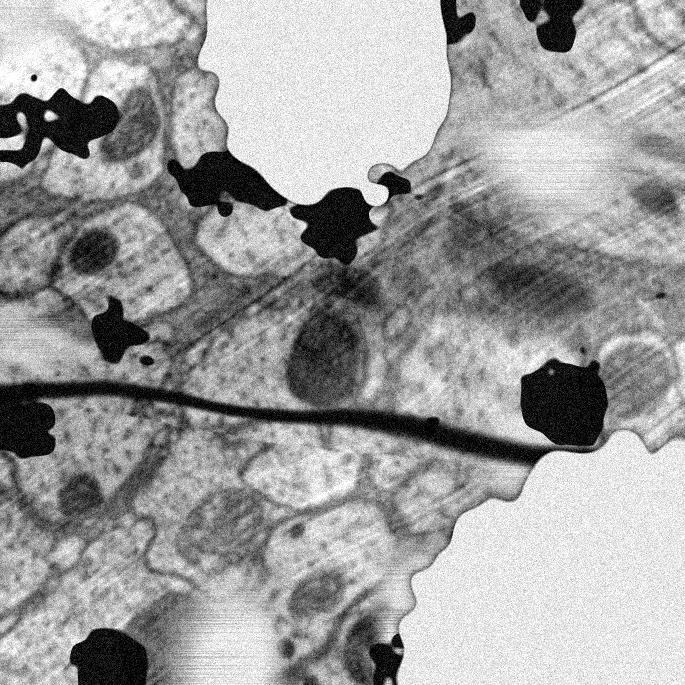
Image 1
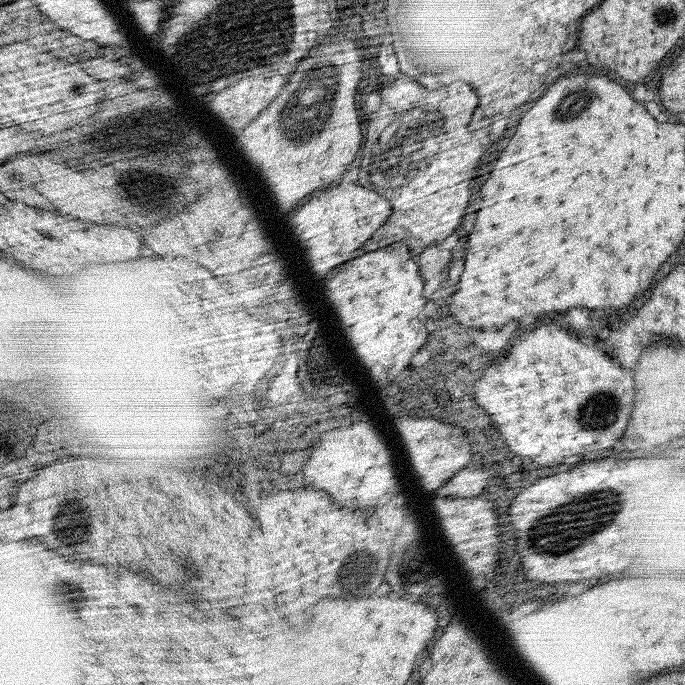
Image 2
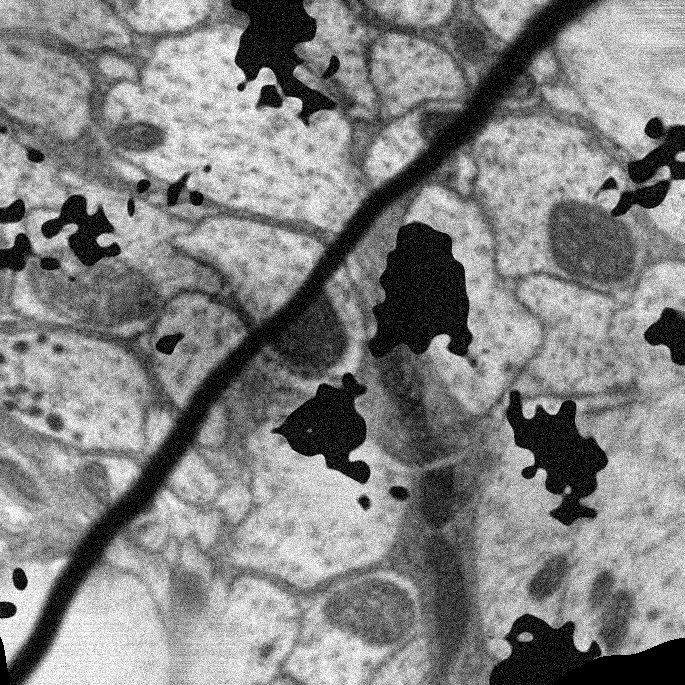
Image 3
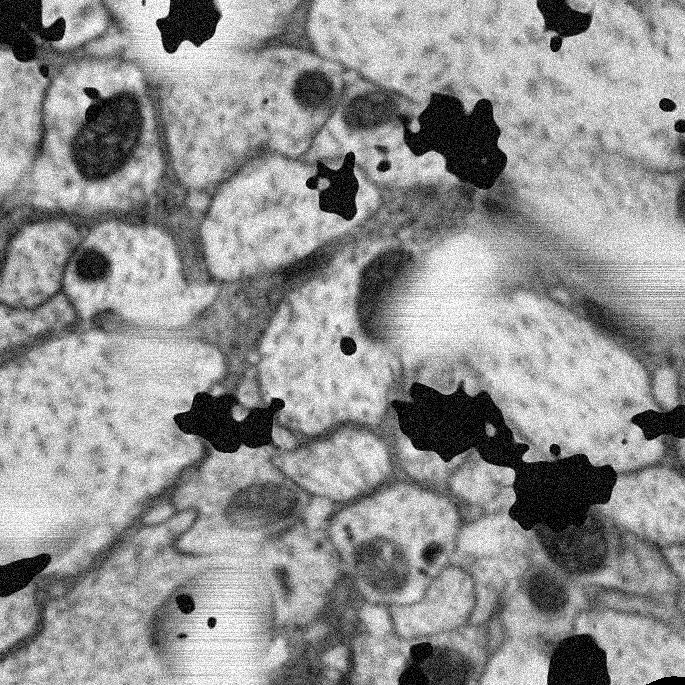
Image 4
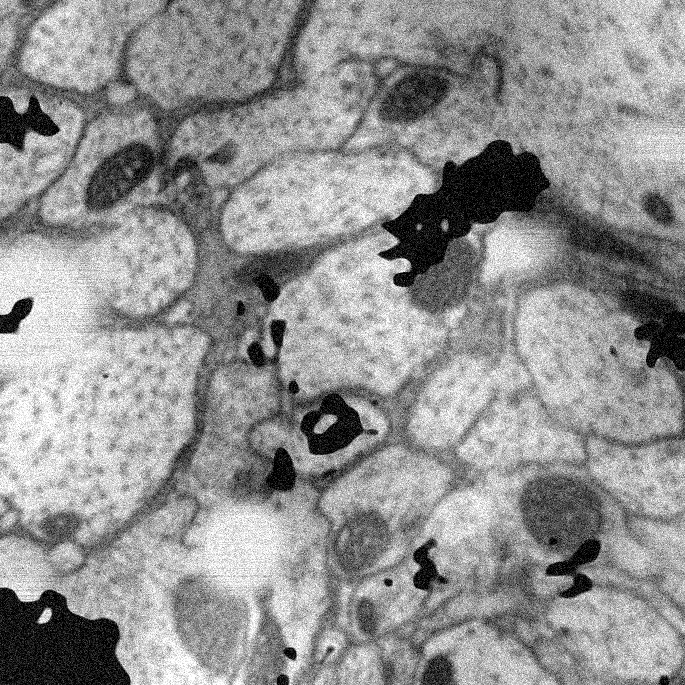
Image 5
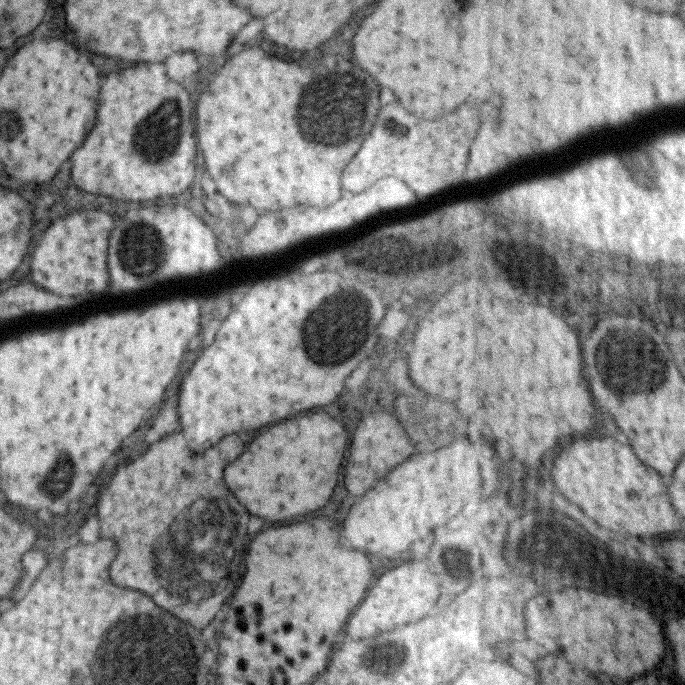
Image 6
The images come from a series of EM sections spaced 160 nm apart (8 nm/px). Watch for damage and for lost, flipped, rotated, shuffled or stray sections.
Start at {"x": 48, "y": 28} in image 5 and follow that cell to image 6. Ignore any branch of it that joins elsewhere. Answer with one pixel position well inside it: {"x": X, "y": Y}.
{"x": 162, "y": 2}

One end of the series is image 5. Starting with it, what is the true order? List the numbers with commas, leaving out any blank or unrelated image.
5, 4, 2, 1, 6, 3

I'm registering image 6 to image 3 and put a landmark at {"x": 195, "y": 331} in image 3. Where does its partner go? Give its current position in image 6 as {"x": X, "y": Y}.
{"x": 261, "y": 481}

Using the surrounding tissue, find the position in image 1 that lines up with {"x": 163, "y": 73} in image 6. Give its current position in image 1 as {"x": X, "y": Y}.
{"x": 149, "y": 53}

